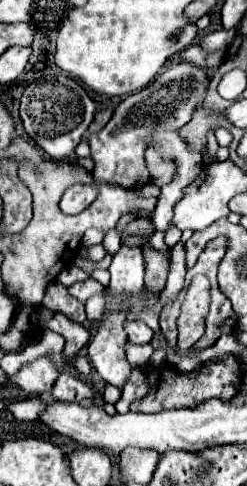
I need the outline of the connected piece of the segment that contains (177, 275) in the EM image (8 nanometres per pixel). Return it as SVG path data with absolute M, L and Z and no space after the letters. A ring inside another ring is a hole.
M179 240L173 250L171 250L171 268L169 268L169 278L167 278L167 286L165 290L159 294L159 302L161 306L165 306L167 302L171 302L171 298L175 298L179 294L179 290L183 288L183 280L185 280L185 244Z

